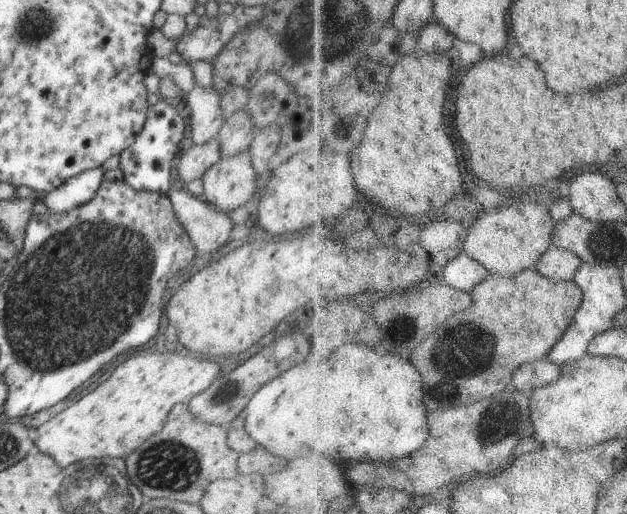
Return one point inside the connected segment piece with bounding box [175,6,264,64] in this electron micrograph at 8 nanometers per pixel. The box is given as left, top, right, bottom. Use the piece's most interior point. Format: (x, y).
(204, 43)

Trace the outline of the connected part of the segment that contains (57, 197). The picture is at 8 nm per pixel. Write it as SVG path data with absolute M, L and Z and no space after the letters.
M102 168L82 172L70 178L63 186L39 197L50 214L62 214L75 210L96 195L104 176Z

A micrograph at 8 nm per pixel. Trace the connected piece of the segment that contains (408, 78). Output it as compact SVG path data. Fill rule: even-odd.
M415 50L407 58L400 60L390 80L390 89L374 116L370 118L370 126L366 130L364 142L351 154L353 170L358 180L360 191L366 192L370 198L380 205L406 216L420 216L422 221L435 217L446 208L456 196L462 192L462 168L460 158L450 140L436 140L438 132L444 132L444 106L448 100L448 88L452 82L452 62L454 53L424 52Z

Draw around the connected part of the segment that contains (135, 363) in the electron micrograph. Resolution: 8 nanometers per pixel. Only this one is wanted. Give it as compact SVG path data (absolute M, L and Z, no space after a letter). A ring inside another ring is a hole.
M132 352L130 354L130 358L128 360L124 360L114 372L112 372L112 376L106 380L106 382L102 382L96 390L92 390L92 392L88 392L84 398L80 398L76 404L72 404L72 406L68 406L64 412L60 412L58 416L54 416L52 420L49 420L45 424L42 424L36 432L36 436L32 436L33 446L42 454L49 455L55 462L58 462L58 466L60 468L66 468L66 466L70 466L72 462L80 462L80 460L86 460L86 458L104 458L104 456L110 456L110 458L116 458L116 456L128 456L128 454L132 454L144 440L148 440L148 436L152 436L152 434L156 434L156 432L160 432L160 428L166 424L166 416L168 416L168 412L172 410L172 406L176 404L176 402L182 402L182 400L186 400L186 398L190 398L190 396L194 396L194 394L198 394L198 392L202 392L202 390L206 390L212 382L214 382L214 378L220 374L220 368L218 368L218 364L216 362L208 362L208 360L198 360L198 358L192 358L192 356L182 356L182 354L174 354L174 352Z

